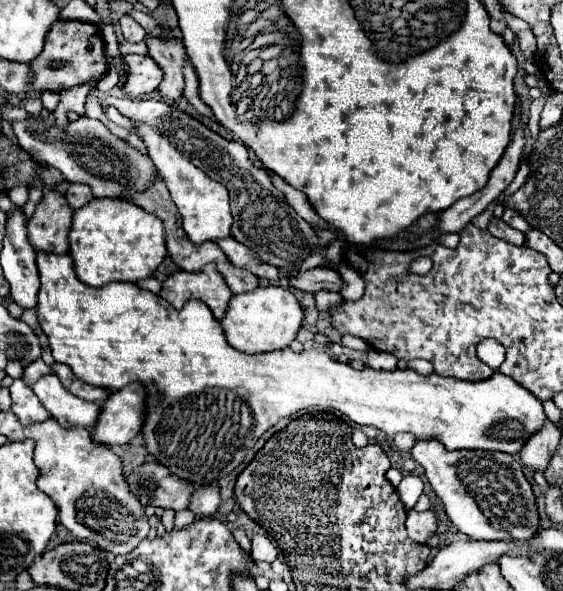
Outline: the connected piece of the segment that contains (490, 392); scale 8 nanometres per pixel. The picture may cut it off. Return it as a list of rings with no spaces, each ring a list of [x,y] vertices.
[[[38,251],[38,257],[36,257],[36,265],[38,265],[38,271],[40,271],[40,291],[38,291],[38,303],[36,303],[36,311],[38,311],[38,323],[42,327],[42,331],[48,335],[48,341],[50,341],[50,349],[52,349],[52,355],[58,363],[66,363],[76,377],[80,377],[82,381],[90,383],[90,385],[98,385],[98,387],[108,387],[108,389],[116,389],[116,387],[124,387],[132,381],[140,381],[146,385],[148,389],[148,395],[154,397],[154,405],[148,405],[148,423],[144,423],[144,439],[146,439],[146,447],[148,451],[156,457],[158,463],[164,463],[166,467],[170,467],[170,471],[182,479],[188,479],[190,483],[194,485],[206,485],[206,483],[218,483],[218,479],[230,471],[234,471],[242,459],[246,457],[246,453],[254,447],[254,443],[272,427],[276,425],[282,417],[290,417],[292,413],[300,411],[300,409],[308,409],[308,407],[322,407],[320,411],[328,411],[328,409],[338,409],[342,411],[348,419],[352,419],[354,423],[358,425],[374,425],[378,429],[382,429],[386,435],[396,435],[396,433],[402,433],[402,431],[408,431],[408,433],[414,433],[416,437],[436,437],[444,443],[444,447],[448,447],[448,451],[454,451],[454,449],[486,449],[486,451],[502,451],[502,453],[510,453],[510,455],[516,455],[520,453],[520,449],[526,445],[528,437],[532,437],[534,433],[540,431],[540,427],[544,425],[546,421],[546,413],[542,409],[542,401],[532,395],[526,387],[522,387],[520,383],[516,383],[512,377],[508,375],[500,375],[498,371],[486,379],[486,381],[458,381],[458,379],[452,379],[452,377],[438,377],[438,375],[430,375],[430,377],[422,377],[410,369],[406,371],[392,371],[392,373],[386,373],[386,371],[374,371],[374,369],[362,369],[362,371],[354,371],[350,365],[344,365],[344,363],[338,363],[334,361],[324,349],[304,349],[302,353],[294,353],[290,347],[288,349],[280,349],[280,351],[270,351],[270,353],[254,353],[254,355],[248,355],[248,353],[240,353],[238,349],[234,349],[228,341],[226,341],[226,335],[224,335],[224,329],[220,325],[220,321],[214,319],[212,311],[208,309],[206,303],[202,301],[188,301],[180,311],[176,311],[168,301],[164,301],[160,295],[156,293],[150,293],[150,291],[144,291],[140,289],[136,283],[110,283],[110,285],[104,285],[104,287],[88,287],[84,285],[78,277],[76,277],[76,271],[74,271],[74,261],[72,261],[72,255],[56,255],[56,253],[46,253],[46,251]]]

